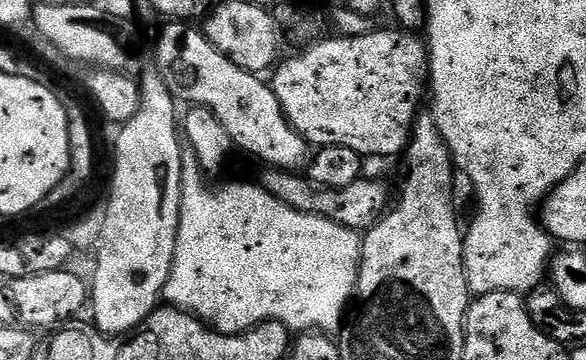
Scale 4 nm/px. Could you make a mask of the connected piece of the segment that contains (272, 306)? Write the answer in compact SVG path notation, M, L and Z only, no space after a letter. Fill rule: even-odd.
M187 144L181 148L181 207L179 208L179 232L175 240L175 256L171 264L171 272L167 276L164 301L168 305L186 311L194 318L201 319L206 326L218 330L220 334L242 334L253 326L263 322L281 322L293 332L320 332L326 336L333 336L342 329L343 319L346 317L345 305L350 305L357 290L357 273L361 267L361 239L362 235L356 230L335 224L326 218L314 214L304 214L293 210L266 190L264 185L252 186L249 182L229 182L222 190L209 190L206 175L197 164L195 148Z

